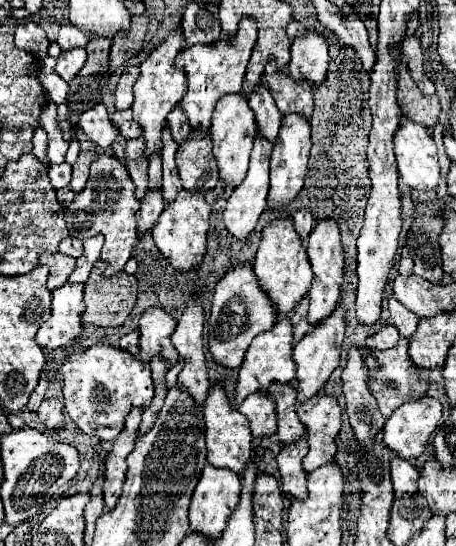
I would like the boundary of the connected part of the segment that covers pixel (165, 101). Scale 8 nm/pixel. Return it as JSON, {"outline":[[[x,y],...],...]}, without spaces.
{"outline":[[[175,30],[171,32],[165,42],[155,50],[151,52],[151,56],[139,66],[141,68],[141,74],[135,82],[135,102],[133,102],[133,120],[141,126],[143,130],[143,140],[145,140],[145,154],[147,158],[153,156],[153,154],[161,154],[161,148],[163,148],[163,142],[161,142],[161,132],[167,124],[167,116],[169,112],[181,102],[181,98],[185,96],[185,72],[177,70],[173,66],[173,60],[175,56],[183,50],[183,32],[181,30]]]}

